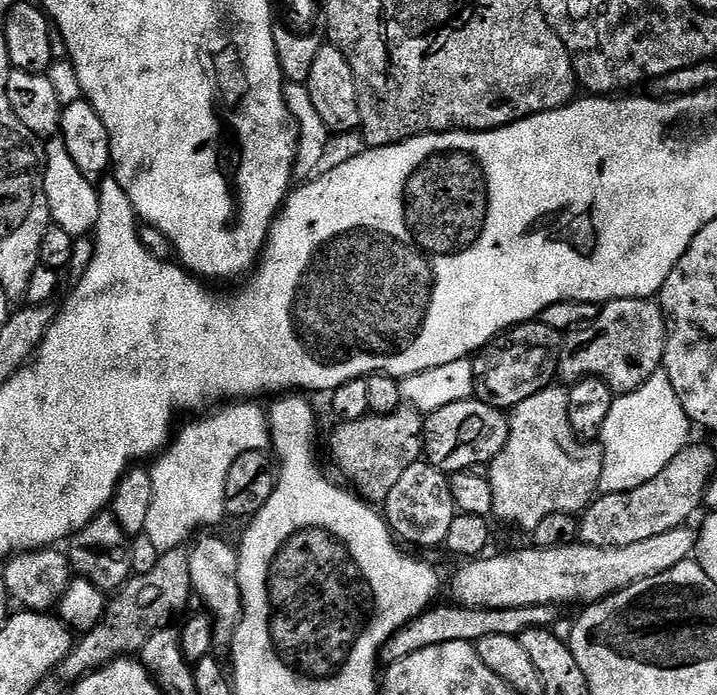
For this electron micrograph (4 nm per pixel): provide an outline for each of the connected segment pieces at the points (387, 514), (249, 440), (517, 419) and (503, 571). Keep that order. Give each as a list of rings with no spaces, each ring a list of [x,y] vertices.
[[[421,462],[410,466],[410,470],[402,473],[402,478],[390,490],[390,494],[384,500],[382,505],[382,515],[388,521],[389,528],[392,529],[392,535],[397,541],[405,545],[413,544],[416,548],[440,548],[446,542],[446,533],[450,531],[450,526],[454,523],[457,515],[454,506],[454,494],[450,494],[450,482],[448,476],[442,470],[438,470],[430,463]]]
[[[228,402],[221,407],[224,408],[221,412],[216,412],[213,416],[201,415],[196,418],[201,418],[201,420],[186,425],[181,432],[179,429],[171,443],[151,461],[154,498],[150,498],[150,515],[146,517],[143,535],[148,536],[150,542],[158,546],[160,552],[184,548],[193,539],[194,533],[207,529],[204,528],[207,524],[218,524],[227,517],[225,510],[226,475],[230,472],[230,466],[234,466],[234,458],[238,458],[238,454],[247,452],[268,452],[272,443],[268,413],[256,404],[259,403]]]
[[[556,387],[543,388],[538,394],[526,398],[526,402],[518,402],[510,409],[507,413],[506,446],[486,468],[490,490],[494,492],[495,519],[505,520],[508,524],[517,524],[524,530],[538,526],[538,522],[542,522],[546,514],[583,513],[597,495],[602,478],[604,445],[579,440],[574,430],[570,430],[568,393],[563,387],[561,389]]]
[[[685,526],[666,530],[666,534],[654,534],[654,538],[646,538],[642,542],[634,542],[621,548],[606,546],[590,546],[589,544],[567,544],[557,548],[538,548],[527,546],[517,552],[504,552],[501,556],[485,555],[483,558],[472,558],[465,568],[460,568],[452,576],[451,603],[460,604],[464,608],[513,608],[514,606],[540,606],[550,604],[580,604],[587,606],[597,604],[612,596],[615,592],[626,590],[626,586],[634,586],[634,582],[642,582],[642,578],[650,578],[654,574],[662,574],[670,570],[670,566],[678,566],[689,559],[696,550],[697,533]]]

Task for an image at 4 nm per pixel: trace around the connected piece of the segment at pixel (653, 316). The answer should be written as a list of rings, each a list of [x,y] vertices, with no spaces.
[[[655,299],[609,300],[601,307],[598,318],[594,318],[592,324],[575,328],[563,337],[558,365],[559,379],[575,382],[588,376],[597,376],[610,385],[613,393],[634,392],[654,373],[661,371],[667,337],[664,311]]]

